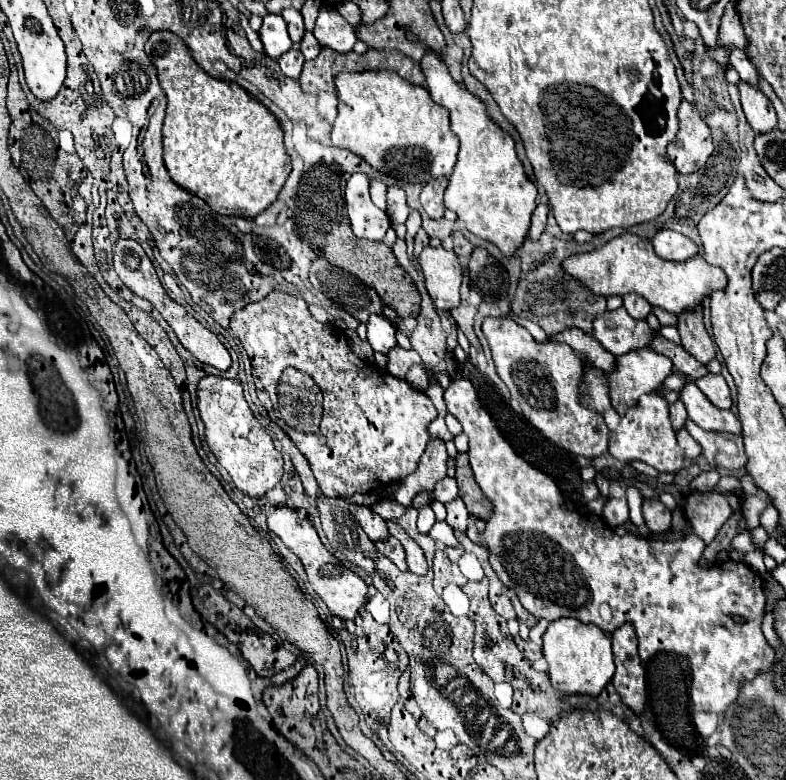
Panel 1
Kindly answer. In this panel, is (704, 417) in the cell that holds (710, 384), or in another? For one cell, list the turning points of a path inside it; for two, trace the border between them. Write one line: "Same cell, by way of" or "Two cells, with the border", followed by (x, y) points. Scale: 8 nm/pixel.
Two cells, with the border (694, 380), (695, 385), (709, 399), (710, 404), (722, 410), (731, 410)

